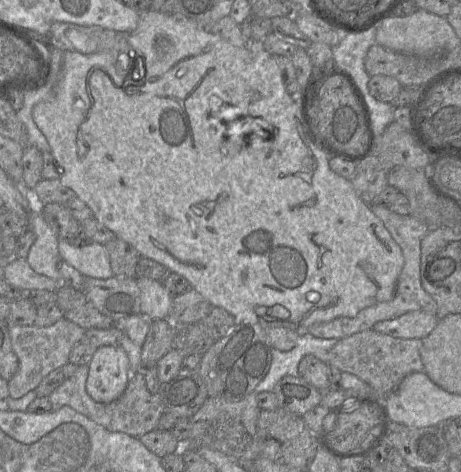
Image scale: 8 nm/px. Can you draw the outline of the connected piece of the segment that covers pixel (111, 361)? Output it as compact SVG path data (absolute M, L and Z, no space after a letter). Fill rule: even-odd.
M118 345L97 348L88 367L86 391L100 403L118 399L125 391L132 374L127 353Z

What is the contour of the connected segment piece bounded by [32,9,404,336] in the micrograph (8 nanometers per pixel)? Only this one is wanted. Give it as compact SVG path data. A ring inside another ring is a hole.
M154 10L141 11L137 28L128 35L128 44L134 45L134 55L142 60L130 70L128 76L127 69L122 65L123 55L108 53L82 54L77 51L63 52L63 67L59 74L59 79L54 85L50 97L36 104L33 107L32 115L39 130L46 137L51 151L57 163L62 167L60 176L61 183L72 189L76 196L82 200L93 212L93 217L101 224L111 230L116 238L131 244L141 256L150 258L165 266L171 272L182 275L190 284L190 288L195 289L205 297L213 306L227 310L235 319L236 324L261 324L265 329L271 327L286 327L294 330L299 336L309 332L313 325L329 322L339 317L355 317L364 308L373 306L381 302L388 302L393 299L396 291L397 281L404 266L404 257L400 246L392 238L383 222L372 212L369 204L365 203L356 193L352 182L333 172L329 166L329 157L318 149L306 136L301 124L298 101L294 101L286 91L281 71L273 59L273 55L262 49L262 43L246 41L246 47L236 47L226 42L221 37L204 30L195 20L191 20L179 12L174 14L164 14ZM218 100L225 100L230 106L219 104Z

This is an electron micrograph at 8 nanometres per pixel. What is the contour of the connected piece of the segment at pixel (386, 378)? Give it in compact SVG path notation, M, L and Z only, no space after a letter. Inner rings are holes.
M365 330L349 337L339 339L329 352L329 366L341 372L348 372L367 383L378 398L392 393L411 373L424 371L420 356L422 339L402 339Z

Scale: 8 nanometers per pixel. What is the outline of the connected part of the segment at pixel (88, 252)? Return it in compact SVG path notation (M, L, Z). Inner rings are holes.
M59 239L58 248L60 259L76 268L83 276L97 279L114 276L104 245L89 243L79 247Z

